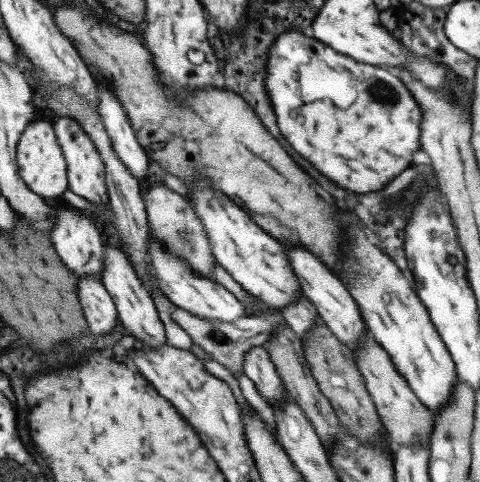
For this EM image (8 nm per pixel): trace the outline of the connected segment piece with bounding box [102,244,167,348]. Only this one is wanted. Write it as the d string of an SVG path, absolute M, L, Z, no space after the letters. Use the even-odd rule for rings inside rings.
M109 244L105 246L103 263L102 281L111 293L111 296L113 296L118 310L118 316L123 326L128 328L137 339L141 339L144 342L143 345L147 346L147 348L165 345L167 342L165 324L159 318L157 306L155 306L153 298L151 298L151 291L141 281L141 277L131 263L129 255L120 246L113 247L113 244Z

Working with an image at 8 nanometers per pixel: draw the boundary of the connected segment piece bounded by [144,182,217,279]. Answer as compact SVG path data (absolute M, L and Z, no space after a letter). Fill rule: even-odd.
M153 182L147 184L147 191L144 194L146 209L148 210L148 219L150 228L154 232L154 236L163 241L163 245L173 253L179 255L190 263L190 266L200 275L205 275L209 279L215 279L212 275L214 262L217 262L211 242L207 237L205 226L197 212L190 204L190 200L173 192L167 184L163 182Z

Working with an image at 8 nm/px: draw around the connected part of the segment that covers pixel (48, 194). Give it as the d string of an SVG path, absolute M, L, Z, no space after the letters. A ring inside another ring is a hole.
M40 119L34 120L21 135L17 150L17 162L21 167L21 177L25 183L41 197L52 199L61 197L63 192L69 189L68 161L61 143L57 141L55 124Z

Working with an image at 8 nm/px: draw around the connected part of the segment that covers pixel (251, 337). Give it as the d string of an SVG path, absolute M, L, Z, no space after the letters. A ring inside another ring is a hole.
M175 306L174 311L171 314L172 320L180 325L191 338L191 340L207 352L213 358L213 360L219 362L227 368L234 378L240 371L244 372L245 366L245 353L253 346L264 346L269 338L272 338L272 334L276 332L277 327L285 327L289 325L283 312L278 310L273 314L265 314L265 316L257 316L257 318L249 318L247 316L241 317L241 319L235 319L233 322L227 321L211 321L205 317L199 317L183 309L179 306Z

